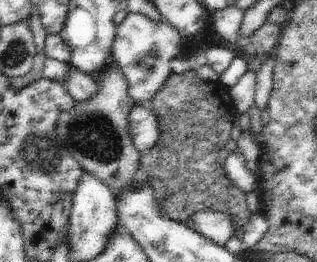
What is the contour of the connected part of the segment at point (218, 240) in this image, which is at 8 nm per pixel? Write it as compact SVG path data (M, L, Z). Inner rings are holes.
M203 210L203 212L197 212L195 216L191 216L191 220L185 222L185 226L199 232L201 236L207 236L209 240L213 240L219 246L223 246L235 234L233 220L227 212Z

